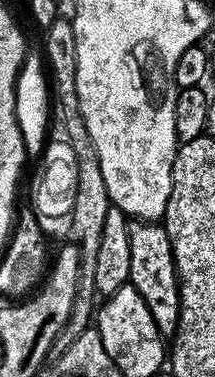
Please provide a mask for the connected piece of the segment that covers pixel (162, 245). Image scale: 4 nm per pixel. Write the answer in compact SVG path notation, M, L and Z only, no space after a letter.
M154 220L128 221L128 244L132 248L132 268L129 283L148 304L152 320L156 320L158 330L164 336L172 336L178 327L180 316L180 292L178 291L178 269L174 263L174 253L165 225Z

